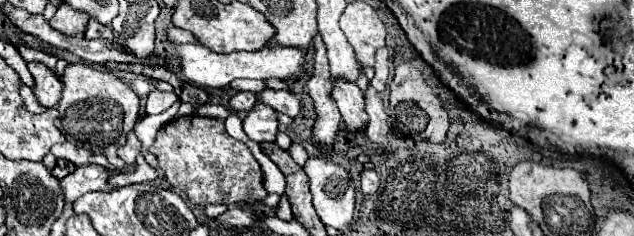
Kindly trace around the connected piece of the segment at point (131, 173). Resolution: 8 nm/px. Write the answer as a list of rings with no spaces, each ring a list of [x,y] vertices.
[[[140,156],[138,162],[136,162],[136,166],[134,166],[132,170],[128,170],[128,172],[124,172],[124,174],[118,174],[118,176],[112,176],[112,178],[110,178],[110,184],[114,184],[116,188],[120,188],[120,186],[140,184],[140,182],[152,182],[152,180],[156,180],[156,178],[160,178],[158,170],[152,168],[152,166]]]

